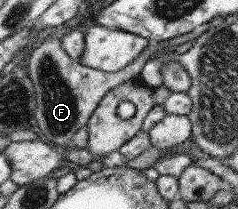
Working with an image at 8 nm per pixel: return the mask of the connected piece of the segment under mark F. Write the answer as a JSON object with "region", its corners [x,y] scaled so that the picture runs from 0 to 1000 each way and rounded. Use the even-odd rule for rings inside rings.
{"region":[[[252,187],[181,191],[139,234],[113,273],[113,349],[151,464],[143,565],[151,569],[164,636],[193,665],[189,684],[214,699],[298,694],[298,656],[315,627],[332,627],[370,584],[416,478],[475,411],[567,378],[584,364],[601,306],[672,234],[664,211],[626,201],[601,244],[521,311],[500,340],[441,349],[345,316],[332,297],[298,282],[256,230]]]}

